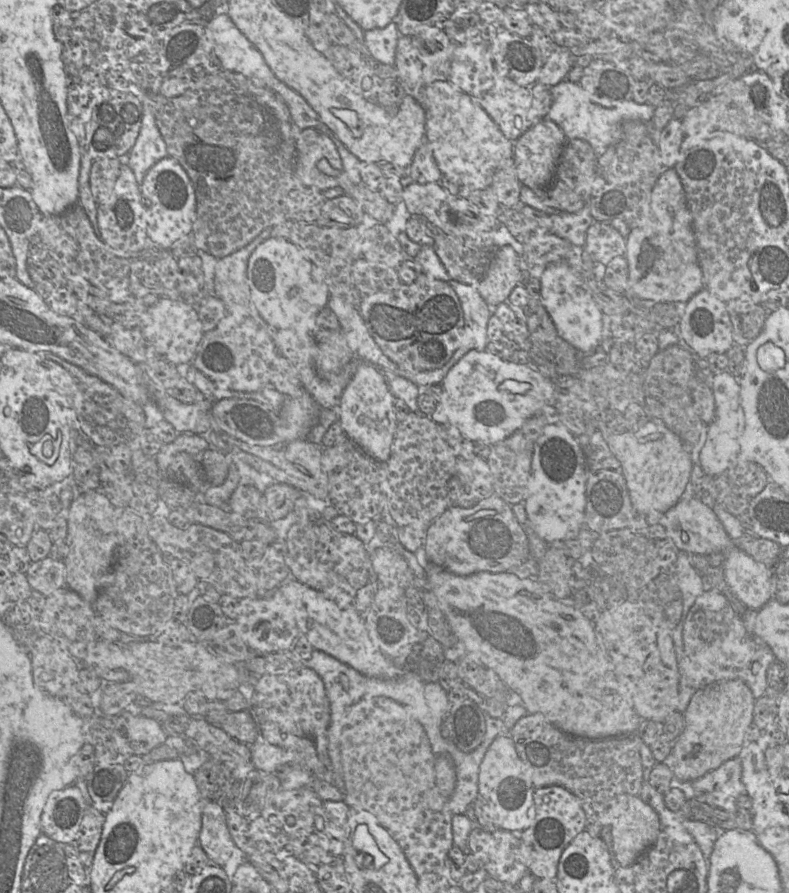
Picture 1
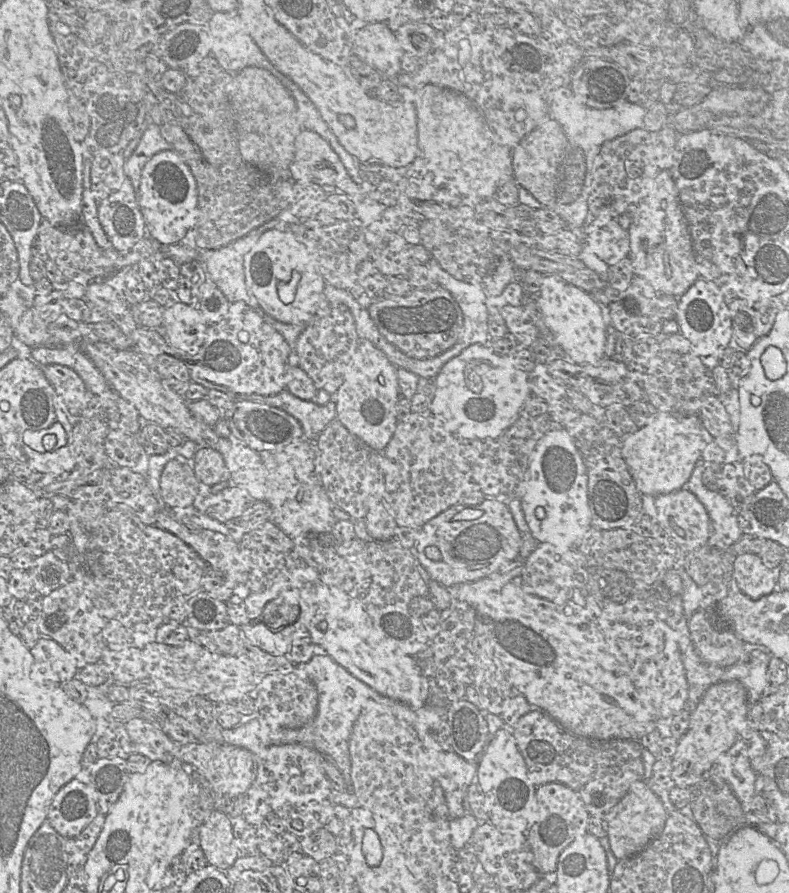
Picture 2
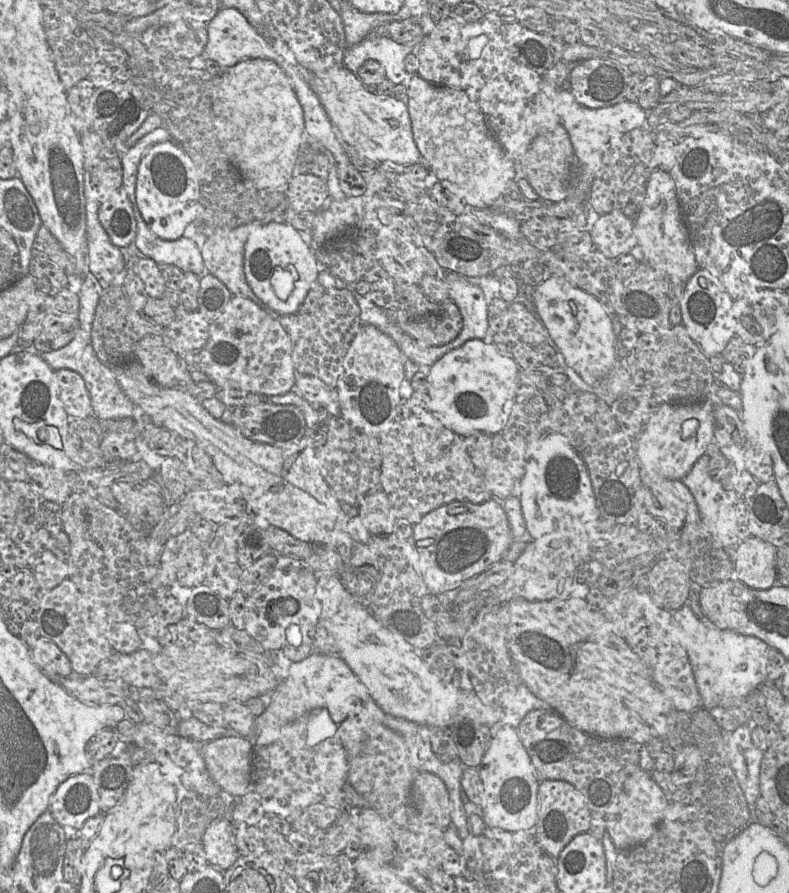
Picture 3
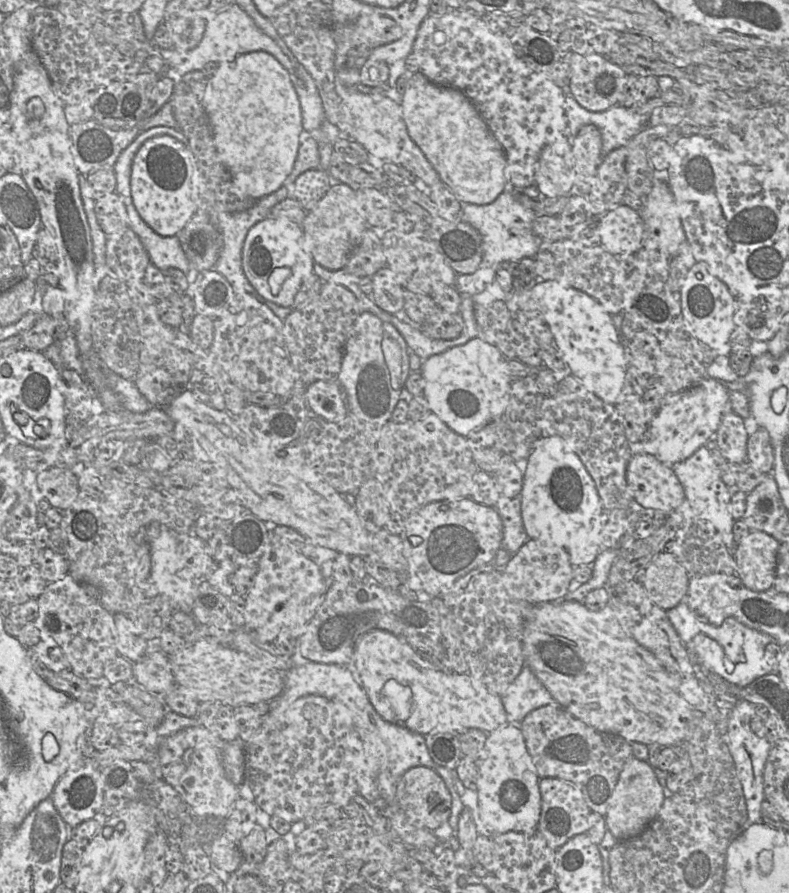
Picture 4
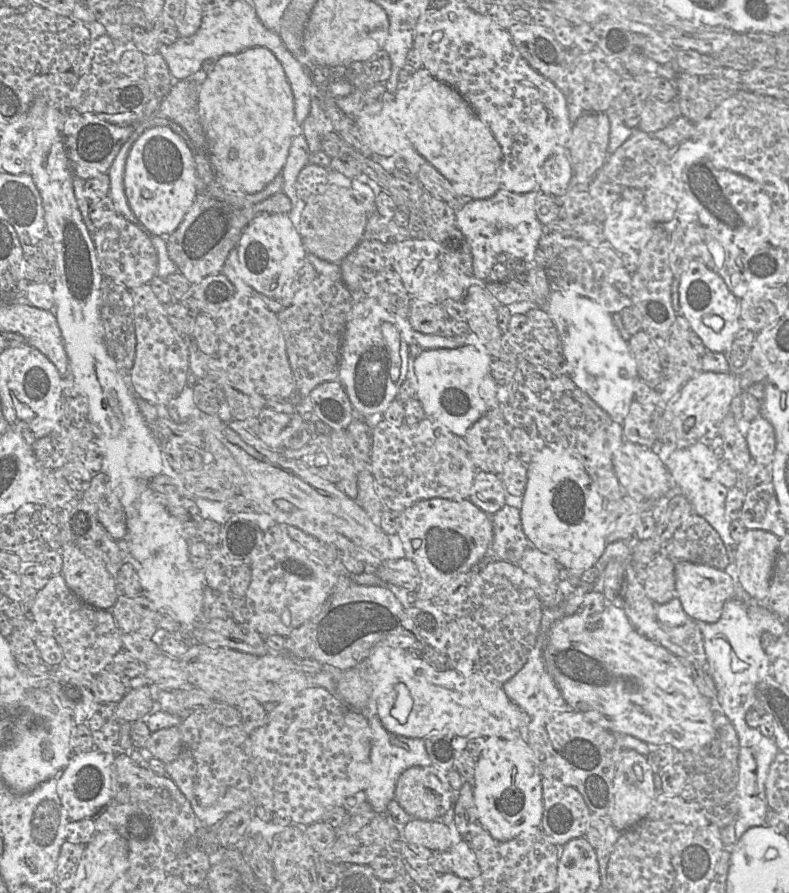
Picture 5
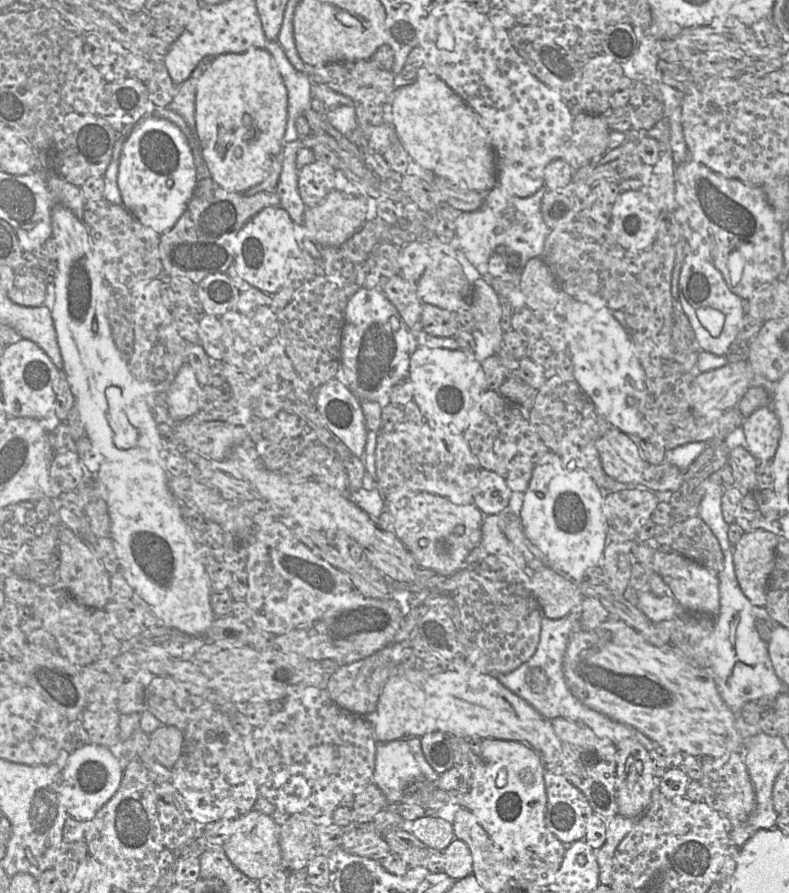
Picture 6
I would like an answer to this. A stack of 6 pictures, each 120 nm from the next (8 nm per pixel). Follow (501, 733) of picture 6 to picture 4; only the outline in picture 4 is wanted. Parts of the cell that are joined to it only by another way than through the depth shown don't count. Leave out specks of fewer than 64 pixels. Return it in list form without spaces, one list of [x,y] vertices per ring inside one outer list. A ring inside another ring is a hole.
[[[375,629],[357,641],[352,671],[360,676],[376,712],[387,722],[427,736],[480,729],[490,733],[508,723],[501,696],[491,693],[468,674],[445,673],[421,658],[402,638]]]

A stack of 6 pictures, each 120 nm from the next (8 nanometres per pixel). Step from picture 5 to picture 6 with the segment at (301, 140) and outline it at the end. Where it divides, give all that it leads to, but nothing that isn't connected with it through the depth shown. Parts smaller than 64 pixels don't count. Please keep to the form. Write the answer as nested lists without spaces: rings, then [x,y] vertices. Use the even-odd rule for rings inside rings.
[[[300,138],[284,143],[283,167],[275,192],[280,199],[280,206],[287,211],[292,221],[304,225],[304,213],[307,207],[299,194],[299,169],[296,164],[297,154],[301,147]]]

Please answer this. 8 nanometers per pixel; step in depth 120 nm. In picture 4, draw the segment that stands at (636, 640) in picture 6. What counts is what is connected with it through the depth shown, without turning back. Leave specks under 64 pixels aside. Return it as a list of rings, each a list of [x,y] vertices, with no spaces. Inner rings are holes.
[[[564,599],[533,607],[533,614],[530,616],[530,620],[527,621],[523,634],[523,655],[525,666],[533,671],[539,681],[551,693],[556,703],[599,732],[620,736],[628,742],[638,742],[646,745],[659,744],[660,746],[672,746],[683,741],[688,734],[689,724],[693,720],[693,710],[675,691],[674,681],[667,677],[663,667],[634,640],[625,627],[621,626],[615,611],[608,604],[599,611],[591,611],[582,602]]]

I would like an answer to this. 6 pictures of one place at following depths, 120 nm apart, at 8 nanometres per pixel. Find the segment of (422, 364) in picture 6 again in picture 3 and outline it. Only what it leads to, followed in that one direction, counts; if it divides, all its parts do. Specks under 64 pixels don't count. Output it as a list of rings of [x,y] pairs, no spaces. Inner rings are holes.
[[[472,339],[446,353],[427,368],[430,412],[461,437],[498,434],[506,426],[519,383],[520,368],[512,356],[502,355],[494,344]]]

